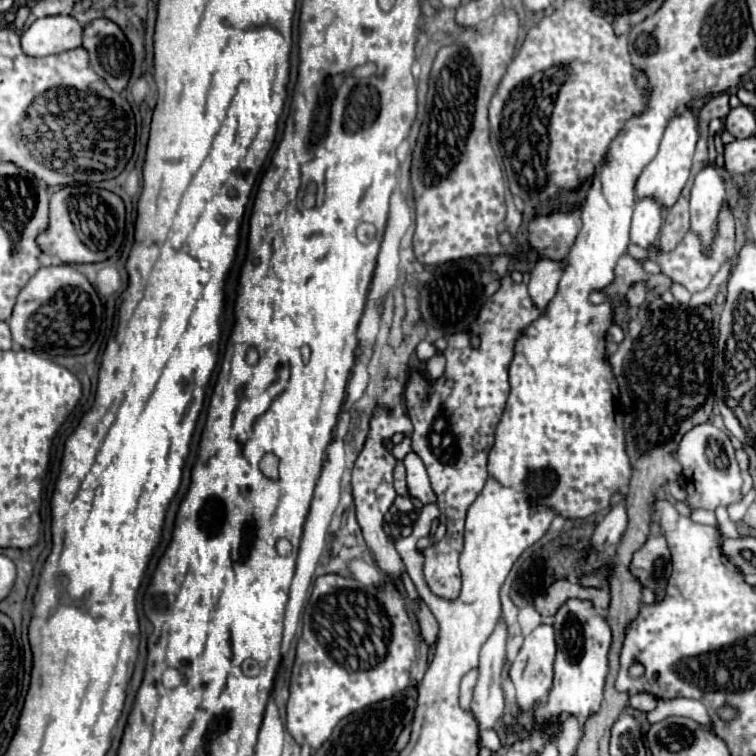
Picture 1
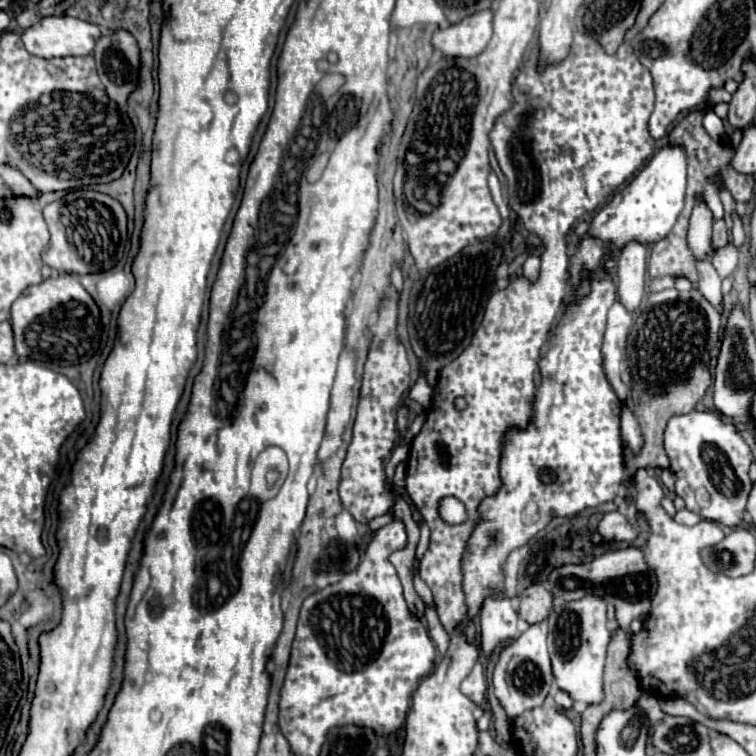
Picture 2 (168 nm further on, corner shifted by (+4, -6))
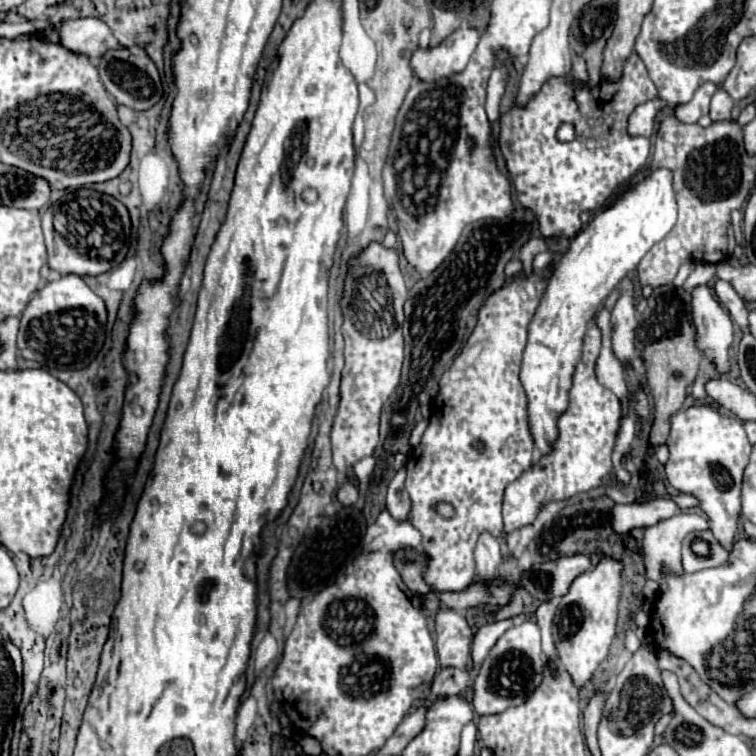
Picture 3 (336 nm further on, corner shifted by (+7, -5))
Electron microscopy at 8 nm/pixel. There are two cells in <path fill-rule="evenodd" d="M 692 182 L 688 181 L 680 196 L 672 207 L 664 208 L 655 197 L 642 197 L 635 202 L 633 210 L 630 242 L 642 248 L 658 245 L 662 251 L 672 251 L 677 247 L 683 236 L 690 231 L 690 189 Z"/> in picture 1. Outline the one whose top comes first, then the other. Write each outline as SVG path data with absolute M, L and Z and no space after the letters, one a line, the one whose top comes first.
M688 181L672 207L664 210L664 220L659 232L657 245L662 251L672 251L683 236L690 231L690 189Z
M655 197L637 199L631 220L630 242L642 248L657 245L664 210Z

